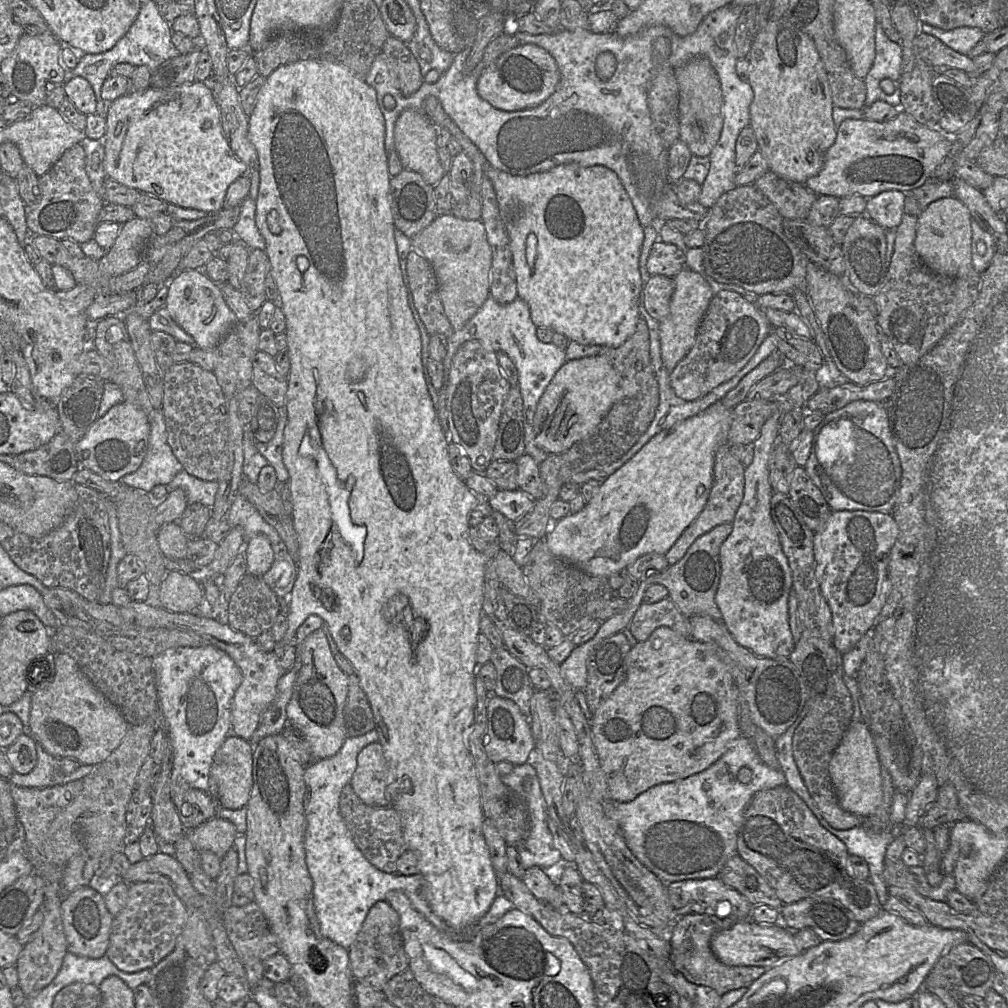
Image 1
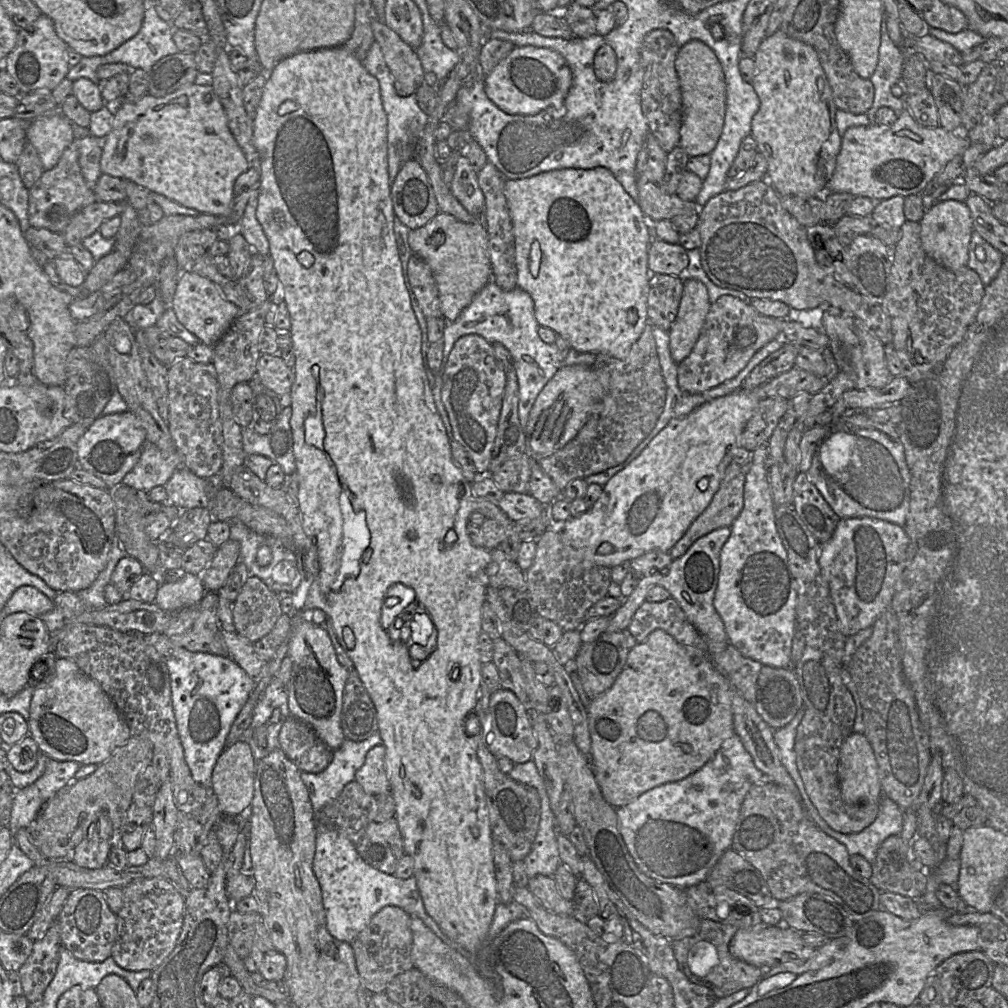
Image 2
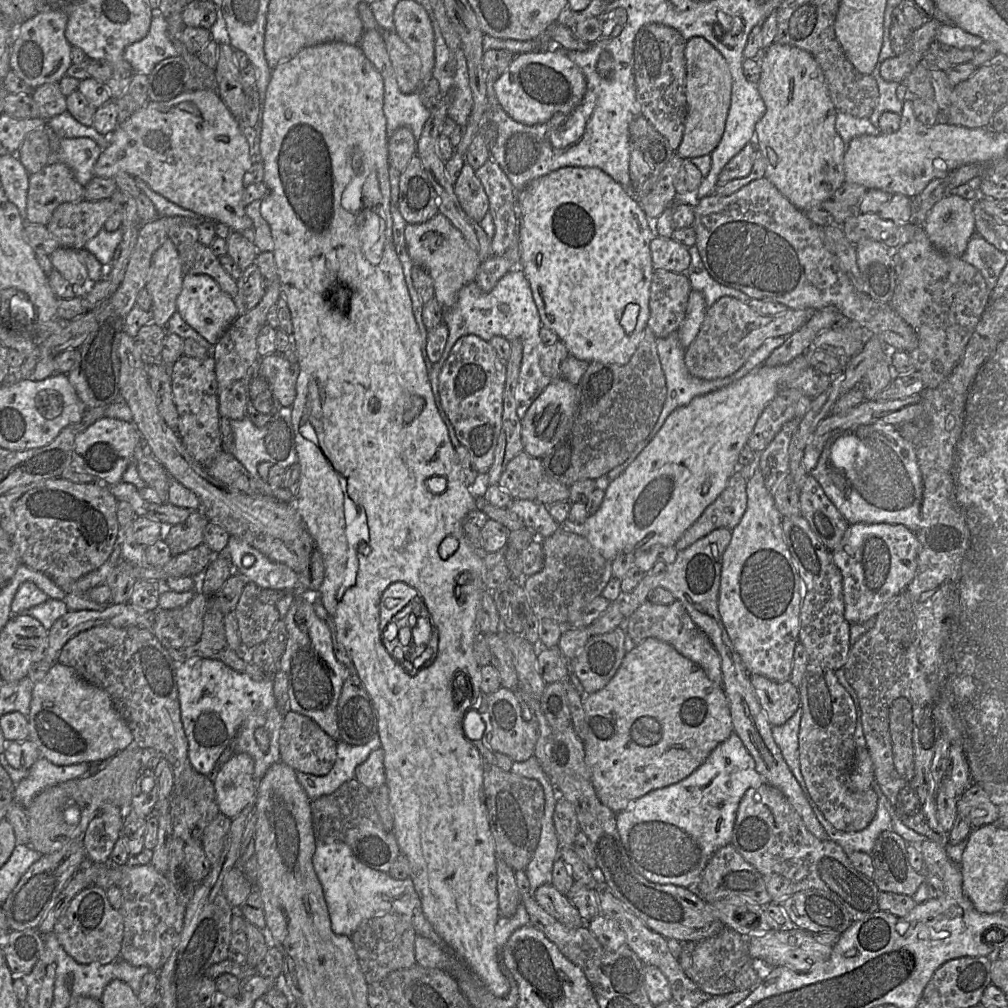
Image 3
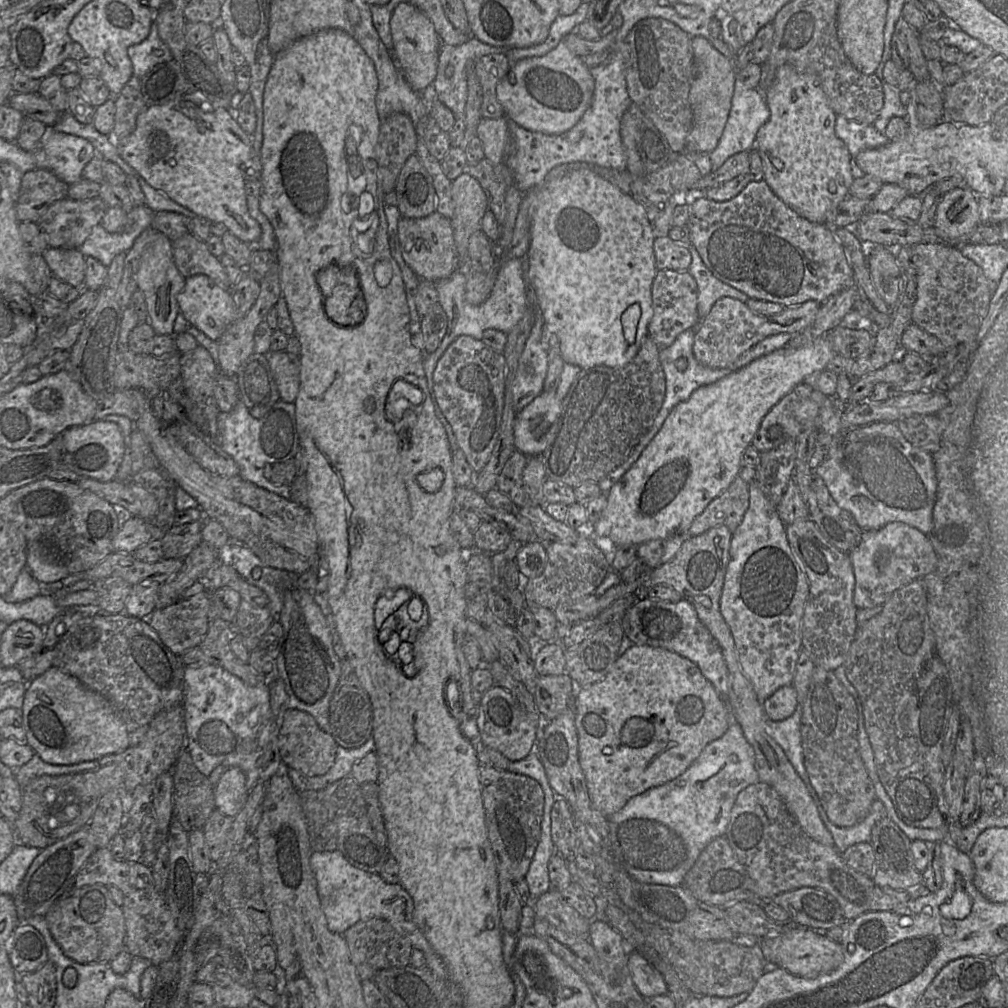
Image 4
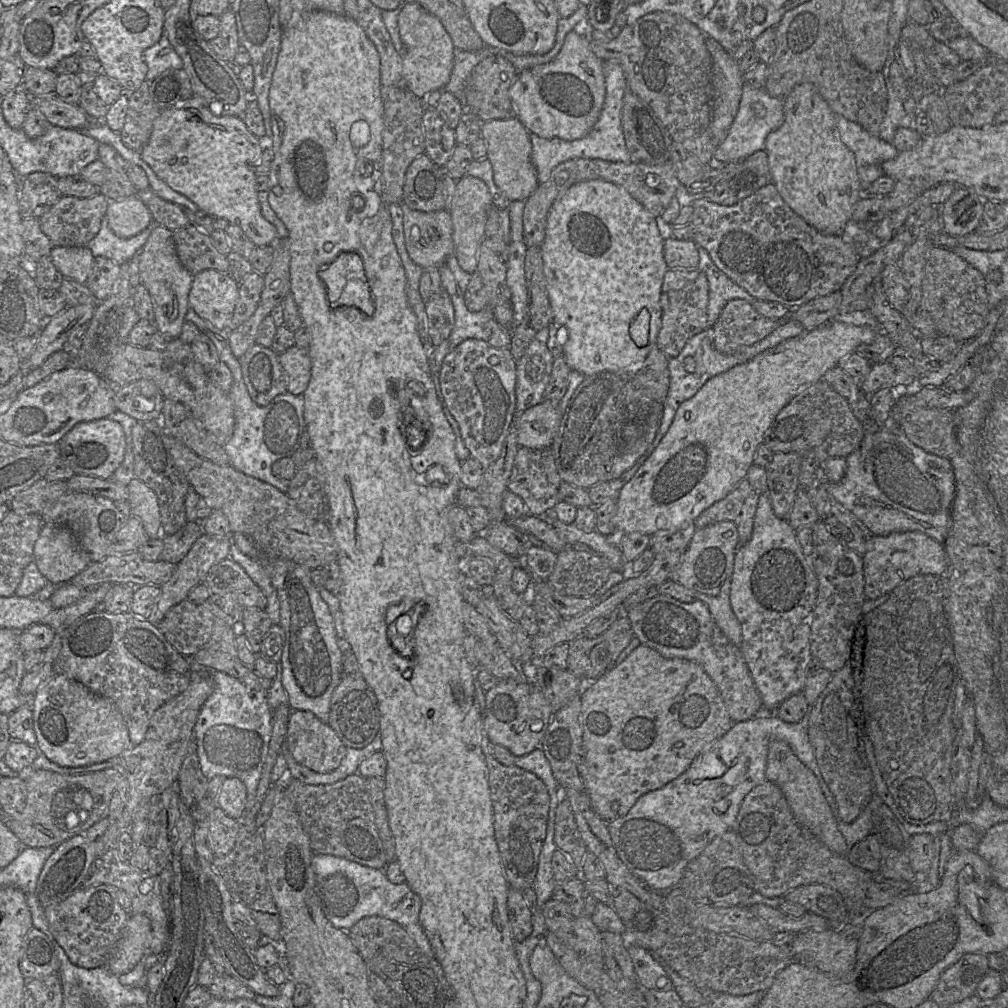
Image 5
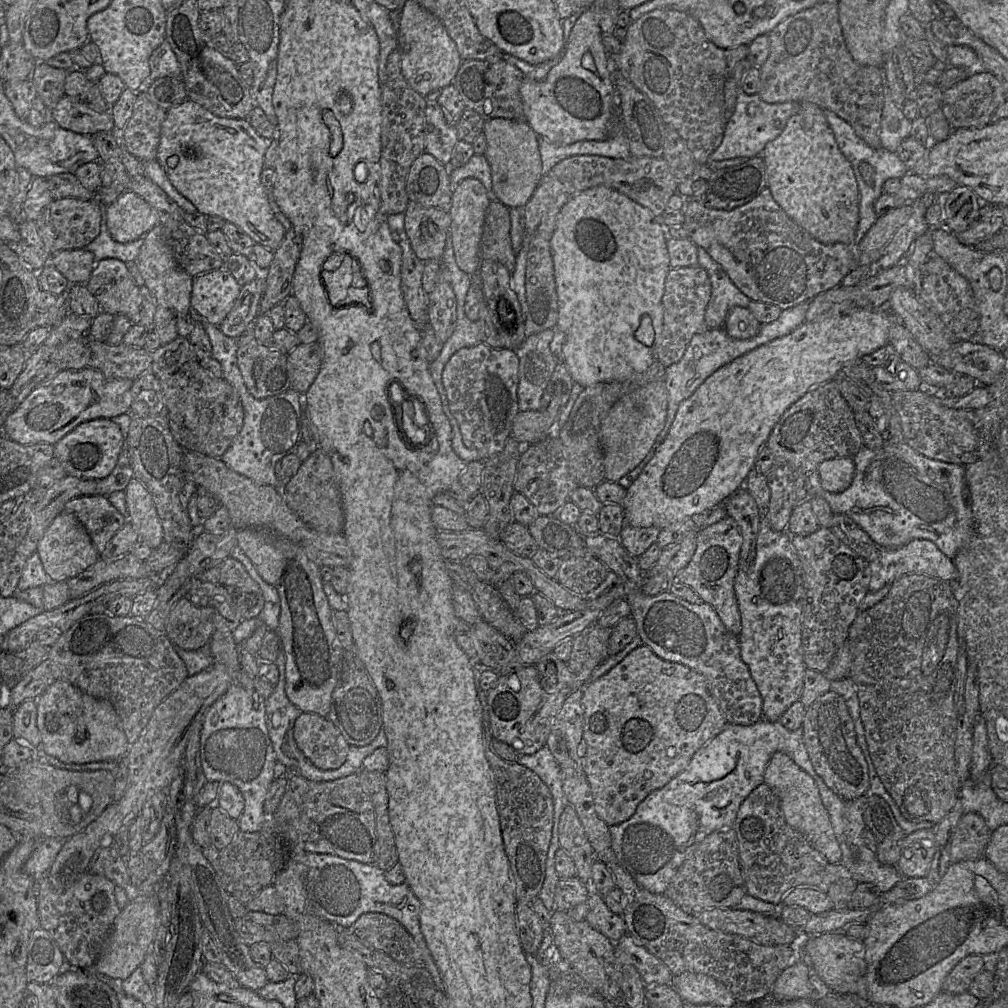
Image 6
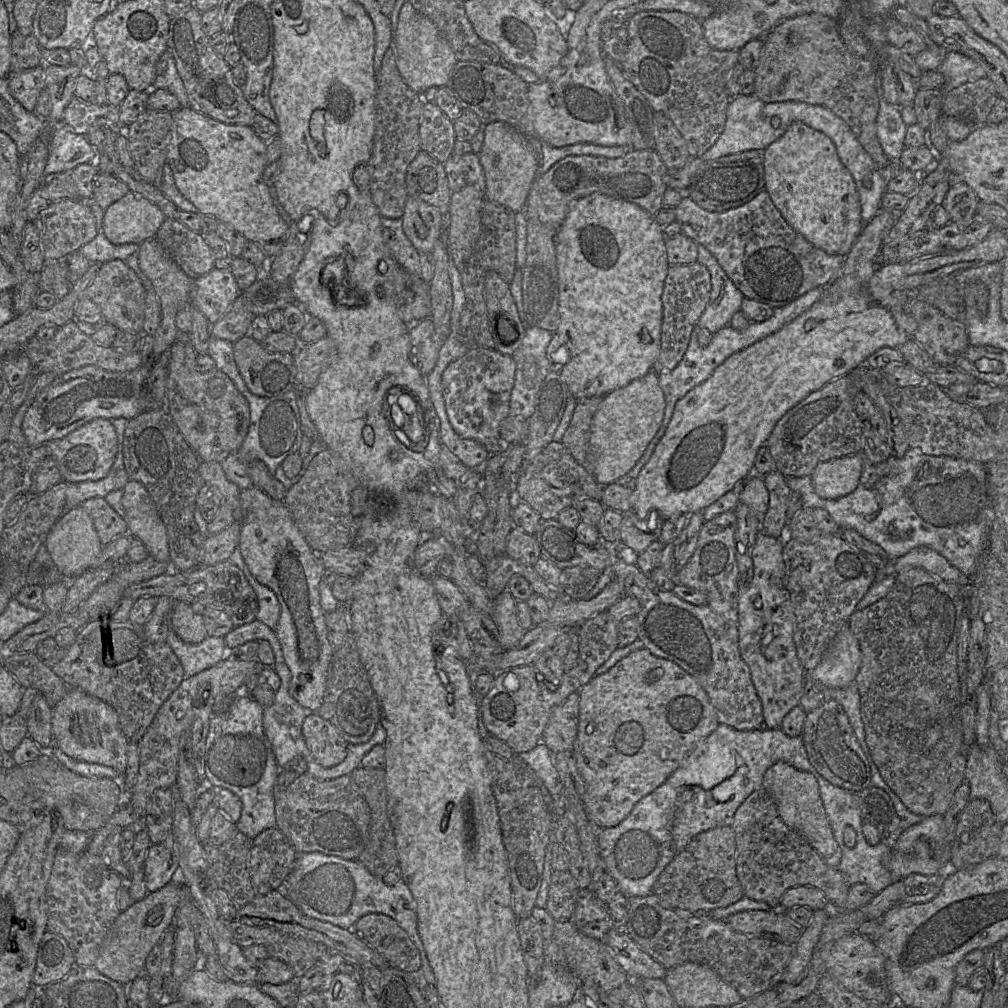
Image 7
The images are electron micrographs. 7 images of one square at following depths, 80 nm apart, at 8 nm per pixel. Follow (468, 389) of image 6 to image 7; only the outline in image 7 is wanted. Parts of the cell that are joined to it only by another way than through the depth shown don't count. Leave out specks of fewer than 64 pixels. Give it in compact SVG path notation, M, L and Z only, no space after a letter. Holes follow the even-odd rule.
M473 347L450 363L442 374L445 406L453 429L461 437L481 443L490 455L507 445L501 438L500 425L510 415L515 374L516 362L513 356L485 347Z

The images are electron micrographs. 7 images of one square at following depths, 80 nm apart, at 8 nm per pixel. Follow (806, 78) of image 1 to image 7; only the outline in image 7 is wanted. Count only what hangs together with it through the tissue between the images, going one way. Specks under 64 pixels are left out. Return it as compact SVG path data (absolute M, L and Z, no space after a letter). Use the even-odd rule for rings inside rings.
M793 122L781 137L769 144L763 150L763 166L765 190L768 192L774 206L780 212L781 216L788 223L788 225L797 233L802 235L814 247L819 248L831 255L845 256L851 250L853 244L862 232L865 223L861 217L859 195L856 184L848 169L840 161L833 141L822 132L817 131L802 122Z

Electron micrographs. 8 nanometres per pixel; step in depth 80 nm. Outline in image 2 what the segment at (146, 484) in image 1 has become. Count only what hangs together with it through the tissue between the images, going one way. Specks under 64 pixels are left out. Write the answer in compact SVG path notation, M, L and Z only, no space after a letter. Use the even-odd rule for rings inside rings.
M145 442L136 465L122 479L122 484L148 493L153 487L164 486L179 466L160 449Z

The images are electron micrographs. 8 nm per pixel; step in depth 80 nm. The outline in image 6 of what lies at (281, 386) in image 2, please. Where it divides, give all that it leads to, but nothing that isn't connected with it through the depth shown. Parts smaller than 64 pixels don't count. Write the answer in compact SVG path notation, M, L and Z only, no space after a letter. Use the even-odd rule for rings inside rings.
M318 342L298 344L287 354L290 389L305 394L317 377L322 363L322 350Z

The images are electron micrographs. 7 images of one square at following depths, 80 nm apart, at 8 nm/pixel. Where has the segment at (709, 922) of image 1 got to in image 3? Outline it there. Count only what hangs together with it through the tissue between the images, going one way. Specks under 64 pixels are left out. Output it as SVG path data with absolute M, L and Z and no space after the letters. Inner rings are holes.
M724 927L716 936L697 942L684 942L678 960L685 974L707 995L719 996L744 988L753 988L757 977L748 953L747 937Z

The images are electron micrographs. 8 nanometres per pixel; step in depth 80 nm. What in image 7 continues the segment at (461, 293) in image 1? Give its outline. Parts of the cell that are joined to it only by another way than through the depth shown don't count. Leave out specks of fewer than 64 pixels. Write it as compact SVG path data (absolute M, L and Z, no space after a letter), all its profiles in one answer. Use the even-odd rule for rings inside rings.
M407 198L402 216L403 231L419 253L432 252L442 234L445 216L421 199Z

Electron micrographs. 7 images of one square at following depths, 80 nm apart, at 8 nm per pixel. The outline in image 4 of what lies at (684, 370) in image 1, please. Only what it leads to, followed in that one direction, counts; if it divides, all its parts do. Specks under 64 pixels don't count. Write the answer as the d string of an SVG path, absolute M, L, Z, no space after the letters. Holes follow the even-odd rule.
M718 299L709 314L695 328L693 354L702 365L713 369L730 366L742 353L768 336L778 333L797 334L810 325L816 317L821 303L808 300L799 305L785 307L779 314L765 316L751 311L738 299Z

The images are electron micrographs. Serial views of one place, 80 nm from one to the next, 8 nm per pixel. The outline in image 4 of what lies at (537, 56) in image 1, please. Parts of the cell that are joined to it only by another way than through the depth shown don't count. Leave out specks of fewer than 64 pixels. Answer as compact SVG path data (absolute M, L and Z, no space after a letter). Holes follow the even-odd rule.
M565 41L549 53L540 57L527 57L514 63L508 75L496 86L497 99L505 109L508 119L519 126L547 135L560 135L575 126L590 106L595 88L595 81L582 57L573 54Z

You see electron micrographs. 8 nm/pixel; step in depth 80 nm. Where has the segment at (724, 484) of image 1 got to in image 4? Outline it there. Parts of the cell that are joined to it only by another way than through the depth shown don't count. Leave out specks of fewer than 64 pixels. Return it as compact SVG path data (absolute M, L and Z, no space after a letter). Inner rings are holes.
M739 475L730 486L712 500L701 514L696 516L685 539L704 533L710 528L726 526L733 534L749 507L749 485Z

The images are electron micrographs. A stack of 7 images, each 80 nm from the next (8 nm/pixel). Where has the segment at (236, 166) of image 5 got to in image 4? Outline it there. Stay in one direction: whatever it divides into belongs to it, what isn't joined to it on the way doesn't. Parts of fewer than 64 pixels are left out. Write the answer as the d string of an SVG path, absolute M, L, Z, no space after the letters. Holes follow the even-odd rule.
M199 93L185 94L163 105L149 106L139 114L134 132L118 144L123 160L154 189L166 194L196 216L224 224L240 240L256 245L262 230L251 217L246 196L244 165L251 158L252 137L237 122L231 109L206 111L210 103Z

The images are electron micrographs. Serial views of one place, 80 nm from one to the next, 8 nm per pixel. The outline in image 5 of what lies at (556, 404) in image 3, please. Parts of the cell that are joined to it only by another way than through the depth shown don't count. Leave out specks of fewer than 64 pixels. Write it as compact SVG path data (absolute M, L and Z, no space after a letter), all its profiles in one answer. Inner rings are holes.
M543 401L524 411L513 419L513 426L517 429L518 444L530 449L549 448L556 436L562 414L559 405Z

